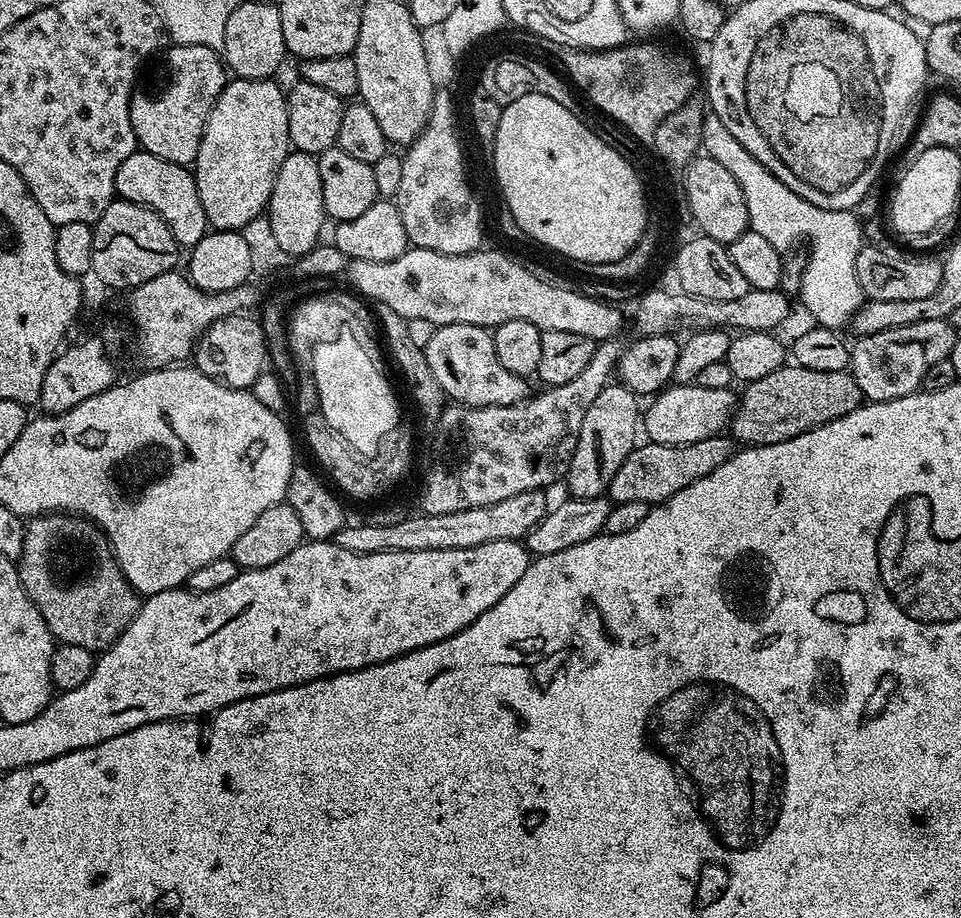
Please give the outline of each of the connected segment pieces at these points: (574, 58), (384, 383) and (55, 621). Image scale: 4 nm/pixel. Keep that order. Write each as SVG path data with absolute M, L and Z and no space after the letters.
M656 42L632 43L599 50L564 46L559 49L560 60L568 71L567 79L588 95L585 96L587 103L593 109L599 110L609 121L617 120L632 135L633 141L648 146L654 134L661 131L663 124L660 123L691 98L696 76L682 57L671 56L666 49L652 44Z
M340 340L340 344L328 344L328 348L320 348L310 360L312 366L311 383L314 385L316 399L318 401L318 412L324 415L323 423L329 428L338 430L354 450L358 450L360 456L375 456L380 449L382 438L390 434L398 426L396 420L400 416L400 408L396 405L396 396L388 385L388 376L384 372L377 374L372 364L368 362L368 356L352 344L352 340Z
M45 512L42 516L31 517L25 527L25 542L22 545L21 556L18 559L18 567L22 586L26 590L26 594L30 594L34 606L38 606L38 610L42 614L46 626L52 631L53 637L62 644L86 646L86 650L90 650L93 654L103 653L105 648L111 646L122 635L126 630L126 626L130 626L130 622L136 616L136 611L140 609L142 603L141 597L130 586L130 582L124 577L118 566L116 557L112 555L112 546L108 543L108 537L91 520L82 516L66 512Z

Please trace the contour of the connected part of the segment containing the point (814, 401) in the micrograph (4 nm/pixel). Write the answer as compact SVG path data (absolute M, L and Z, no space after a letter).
M795 362L785 363L764 378L745 383L742 390L744 393L739 393L730 421L730 435L744 446L798 438L798 434L850 414L850 410L862 403L858 382L851 371L806 370Z

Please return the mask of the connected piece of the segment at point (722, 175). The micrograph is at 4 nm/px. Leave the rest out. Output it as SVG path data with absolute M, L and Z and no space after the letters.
M700 154L683 169L684 188L682 195L686 201L687 211L692 211L696 224L703 235L722 245L730 245L734 238L749 231L748 215L746 214L746 198L742 198L742 186L734 182L734 177L714 162L714 158Z

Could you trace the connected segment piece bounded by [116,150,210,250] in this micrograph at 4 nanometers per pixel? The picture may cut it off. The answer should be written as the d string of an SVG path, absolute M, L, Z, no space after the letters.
M143 150L130 154L130 158L118 166L116 196L157 212L166 226L170 226L170 234L174 234L181 249L192 249L210 230L206 210L202 210L202 198L198 198L195 175L185 165L166 162L166 158L158 158L158 154Z

